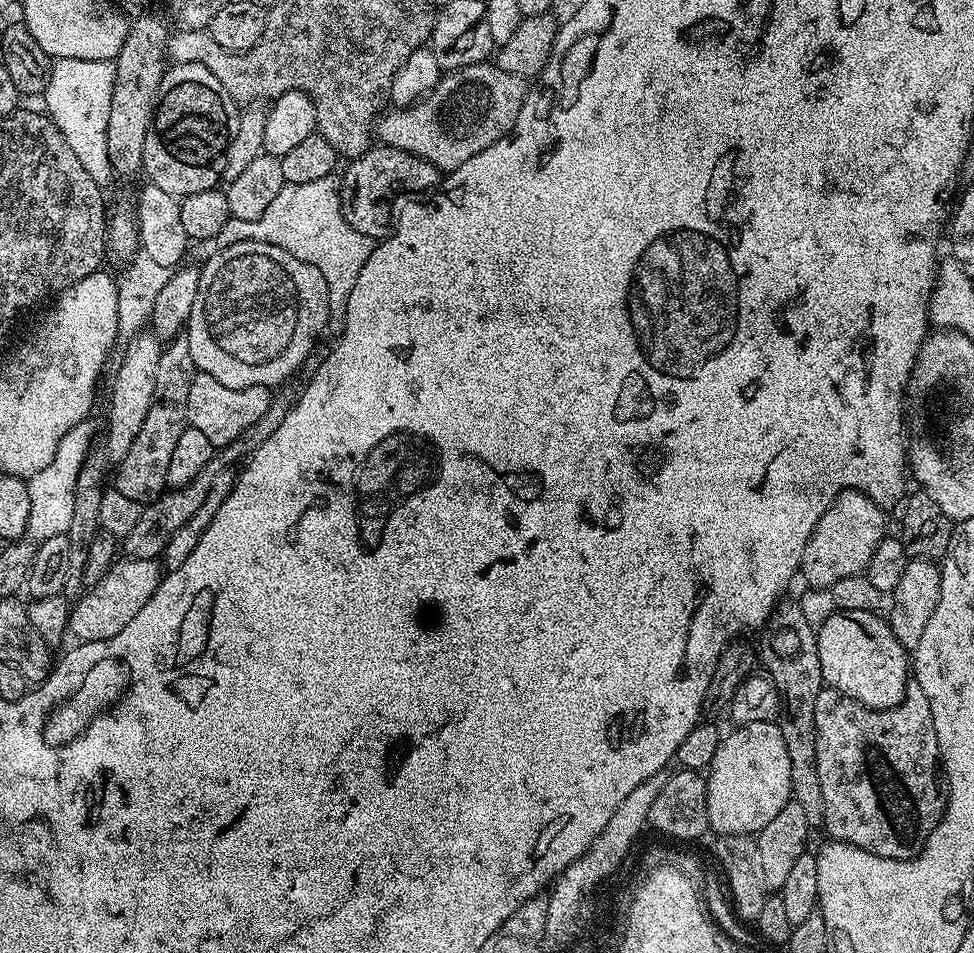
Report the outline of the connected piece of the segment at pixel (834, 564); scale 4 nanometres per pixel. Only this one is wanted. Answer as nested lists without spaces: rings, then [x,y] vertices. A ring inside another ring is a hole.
[[[849,490],[840,493],[826,514],[822,514],[818,526],[814,526],[810,542],[806,542],[800,563],[805,582],[812,588],[828,590],[834,582],[842,582],[842,578],[861,575],[874,550],[878,550],[878,544],[885,538],[884,512],[885,509],[864,492]]]

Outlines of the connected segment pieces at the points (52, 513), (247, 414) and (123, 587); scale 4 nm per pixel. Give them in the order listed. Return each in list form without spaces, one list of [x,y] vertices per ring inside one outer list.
[[[87,423],[74,426],[58,442],[58,450],[54,454],[54,462],[46,466],[46,470],[38,470],[27,481],[30,490],[30,522],[27,535],[39,542],[46,538],[54,538],[67,534],[70,530],[70,518],[74,518],[74,486],[78,482],[78,472],[82,470],[84,459],[93,451],[92,432]]]
[[[197,372],[194,382],[190,382],[190,398],[186,398],[188,423],[205,438],[210,438],[213,449],[219,450],[246,434],[246,430],[250,430],[250,426],[268,412],[273,395],[273,389],[266,386],[231,388],[222,386],[222,382],[218,382],[218,378],[210,378],[210,374]]]
[[[127,558],[117,559],[112,569],[92,588],[87,589],[84,595],[79,597],[71,605],[68,614],[68,632],[76,635],[77,641],[105,640],[114,638],[126,622],[150,602],[150,594],[158,590],[162,579],[162,568],[156,560],[130,560]]]

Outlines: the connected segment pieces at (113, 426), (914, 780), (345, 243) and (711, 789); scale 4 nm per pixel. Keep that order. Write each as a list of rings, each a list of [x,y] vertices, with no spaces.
[[[151,330],[136,335],[130,346],[123,349],[120,366],[116,377],[112,380],[112,401],[108,404],[108,433],[104,436],[102,451],[109,461],[119,462],[126,458],[134,438],[138,438],[138,430],[142,430],[142,422],[146,422],[146,413],[150,410],[150,402],[154,402],[154,381],[158,375],[158,358],[162,342]]]
[[[909,683],[902,702],[890,710],[867,708],[837,688],[825,686],[818,694],[818,702],[814,702],[814,730],[818,782],[822,785],[824,803],[823,827],[828,828],[827,835],[882,858],[912,860],[916,857],[948,805],[938,734],[934,734],[934,714],[930,714],[930,698],[926,698],[922,686]]]
[[[335,175],[318,178],[314,182],[284,183],[274,202],[266,206],[266,214],[262,214],[262,218],[247,220],[232,216],[226,226],[222,226],[222,231],[214,234],[214,238],[195,241],[194,252],[200,258],[207,258],[247,240],[273,244],[286,250],[286,254],[294,254],[294,258],[314,266],[318,274],[326,278],[331,331],[338,334],[344,329],[350,290],[354,290],[354,282],[358,282],[358,274],[362,266],[366,266],[366,258],[370,258],[374,241],[366,234],[358,234],[358,230],[354,230],[354,226],[346,222],[340,205],[340,180]]]
[[[750,722],[731,729],[733,732],[721,739],[711,764],[706,769],[708,782],[708,826],[721,836],[755,837],[777,816],[778,810],[792,799],[790,786],[790,758],[786,754],[786,742],[782,738],[779,723]]]

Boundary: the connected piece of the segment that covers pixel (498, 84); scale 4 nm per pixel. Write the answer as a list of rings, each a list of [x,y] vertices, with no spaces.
[[[492,62],[466,66],[458,72],[441,75],[436,87],[425,99],[404,107],[393,107],[391,109],[393,112],[385,111],[379,117],[374,132],[383,147],[401,148],[403,152],[420,156],[435,164],[441,173],[447,174],[512,131],[518,118],[518,110],[522,110],[525,95],[526,80],[523,76],[506,74],[506,70],[496,67]]]

